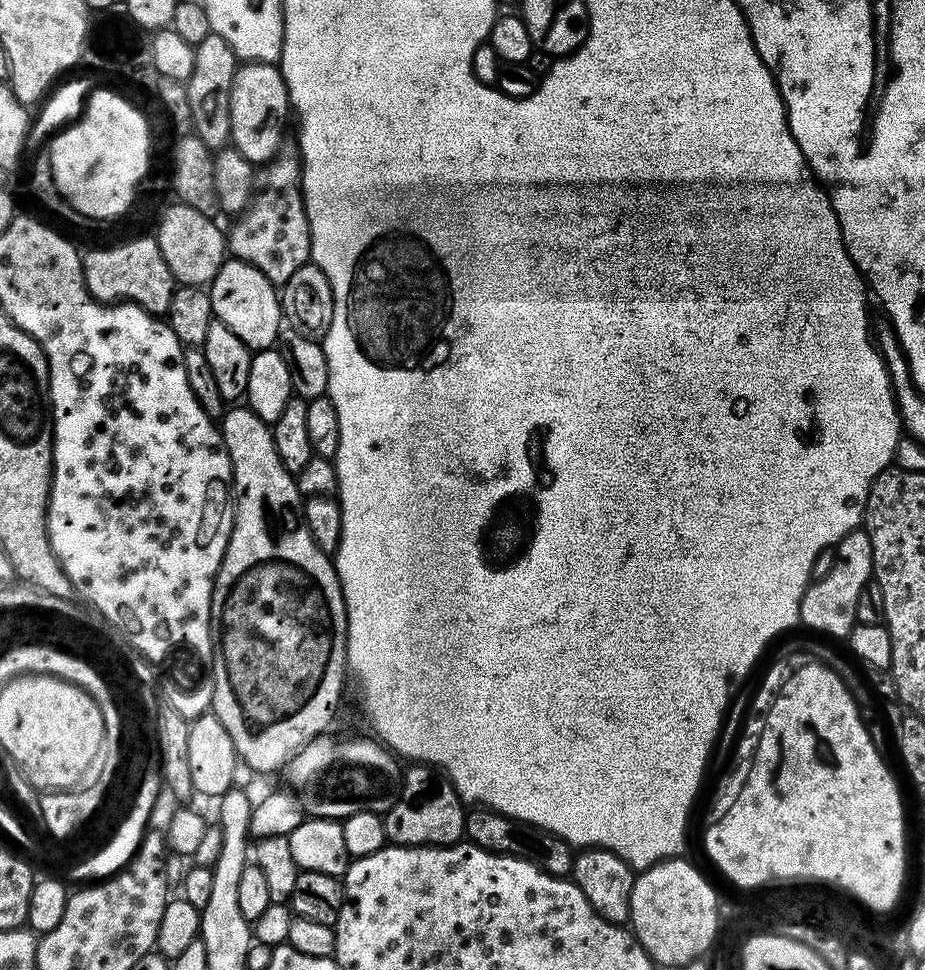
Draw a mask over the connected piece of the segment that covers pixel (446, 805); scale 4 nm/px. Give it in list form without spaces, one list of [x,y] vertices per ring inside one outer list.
[[[431,767],[409,768],[403,773],[396,803],[383,817],[387,843],[402,848],[446,848],[461,843],[466,836],[466,805],[455,786]]]

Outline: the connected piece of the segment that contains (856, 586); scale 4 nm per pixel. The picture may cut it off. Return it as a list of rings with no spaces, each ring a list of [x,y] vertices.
[[[854,532],[846,534],[841,538],[840,543],[835,545],[836,561],[834,568],[824,578],[819,581],[819,586],[813,588],[808,594],[808,599],[804,601],[804,618],[808,624],[816,625],[816,628],[824,628],[824,631],[841,633],[848,629],[848,626],[854,626],[858,622],[858,603],[856,602],[856,593],[863,587],[868,588],[873,579],[872,570],[872,543],[866,542],[866,538],[854,538]]]

